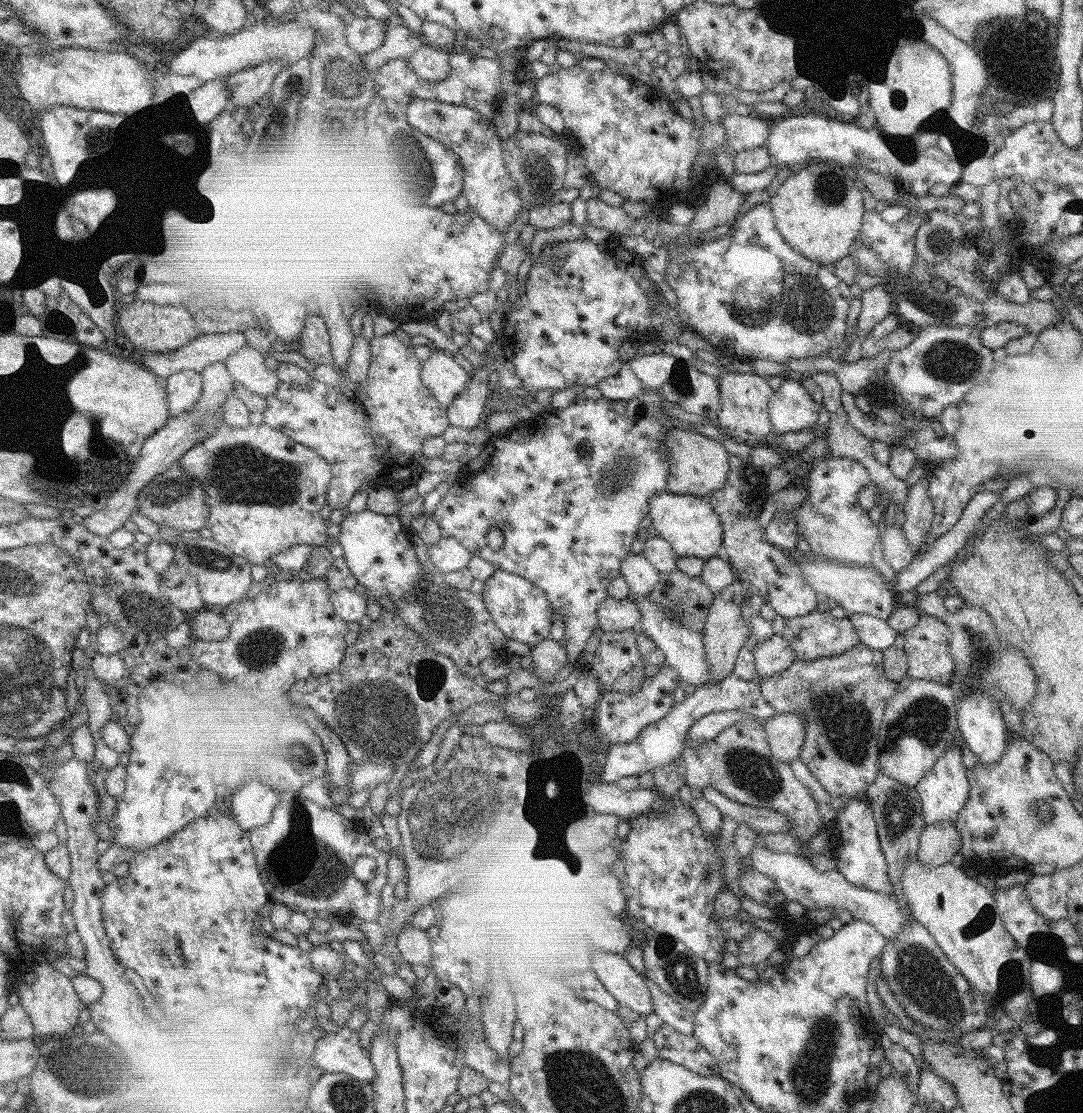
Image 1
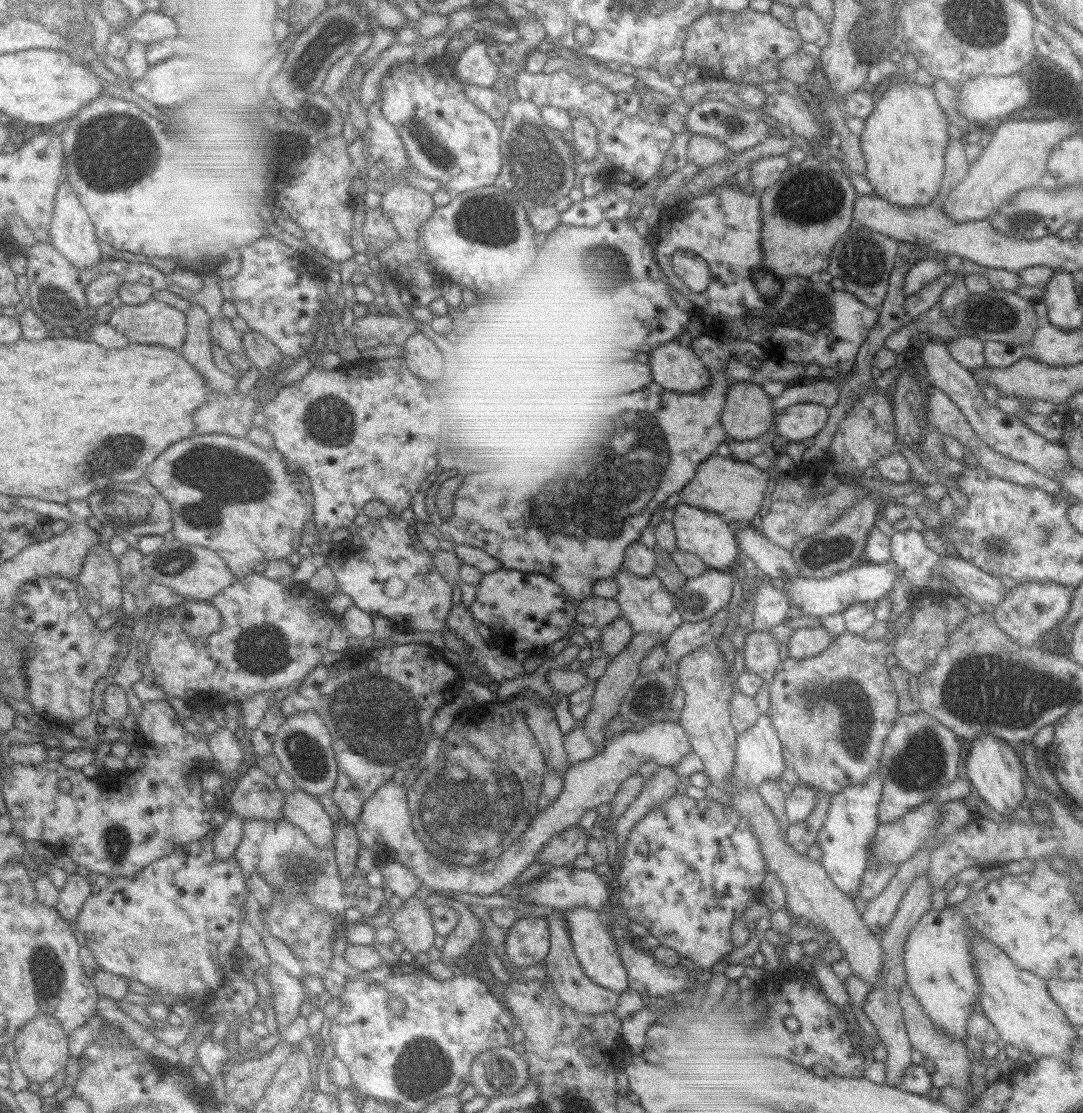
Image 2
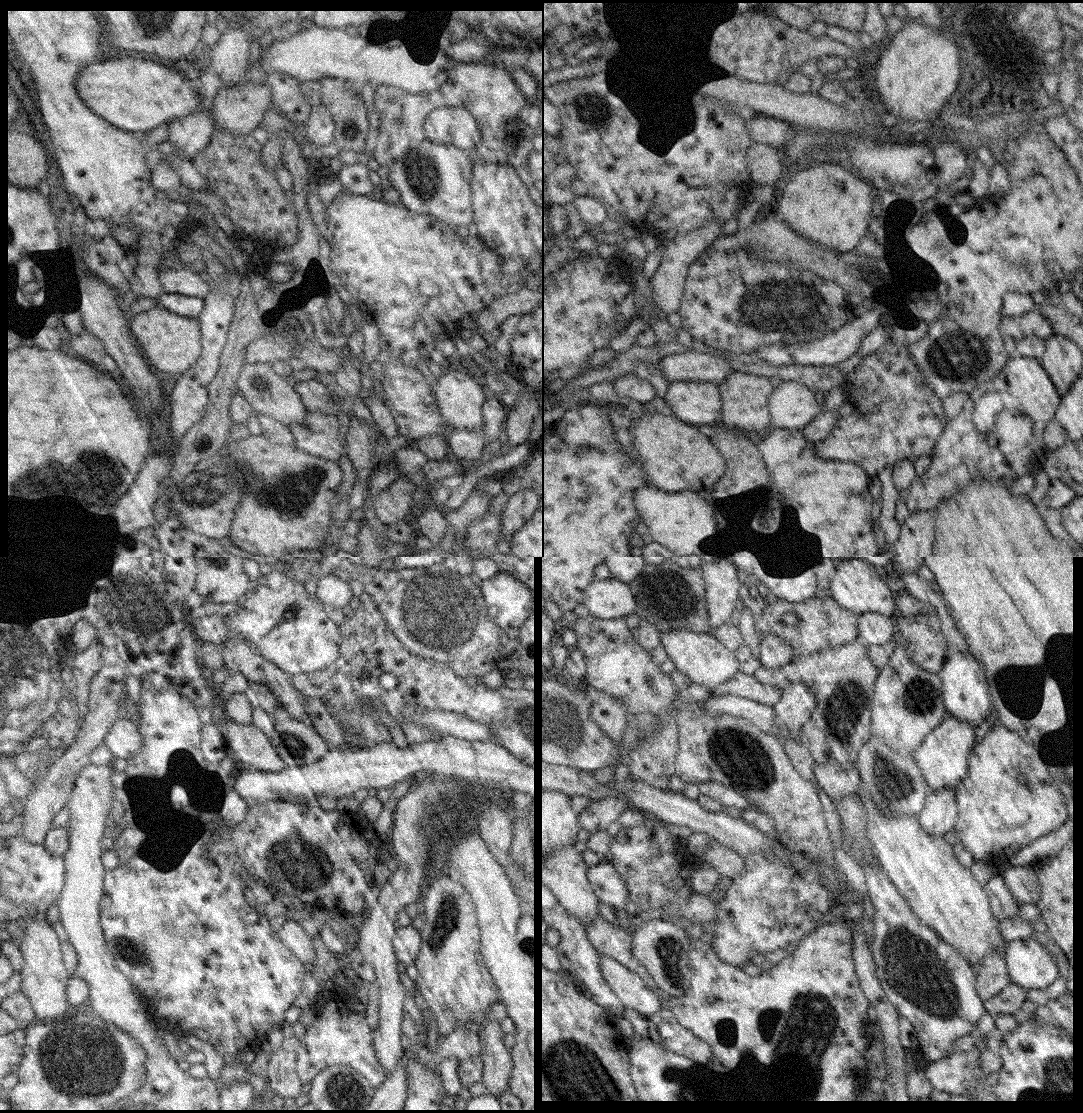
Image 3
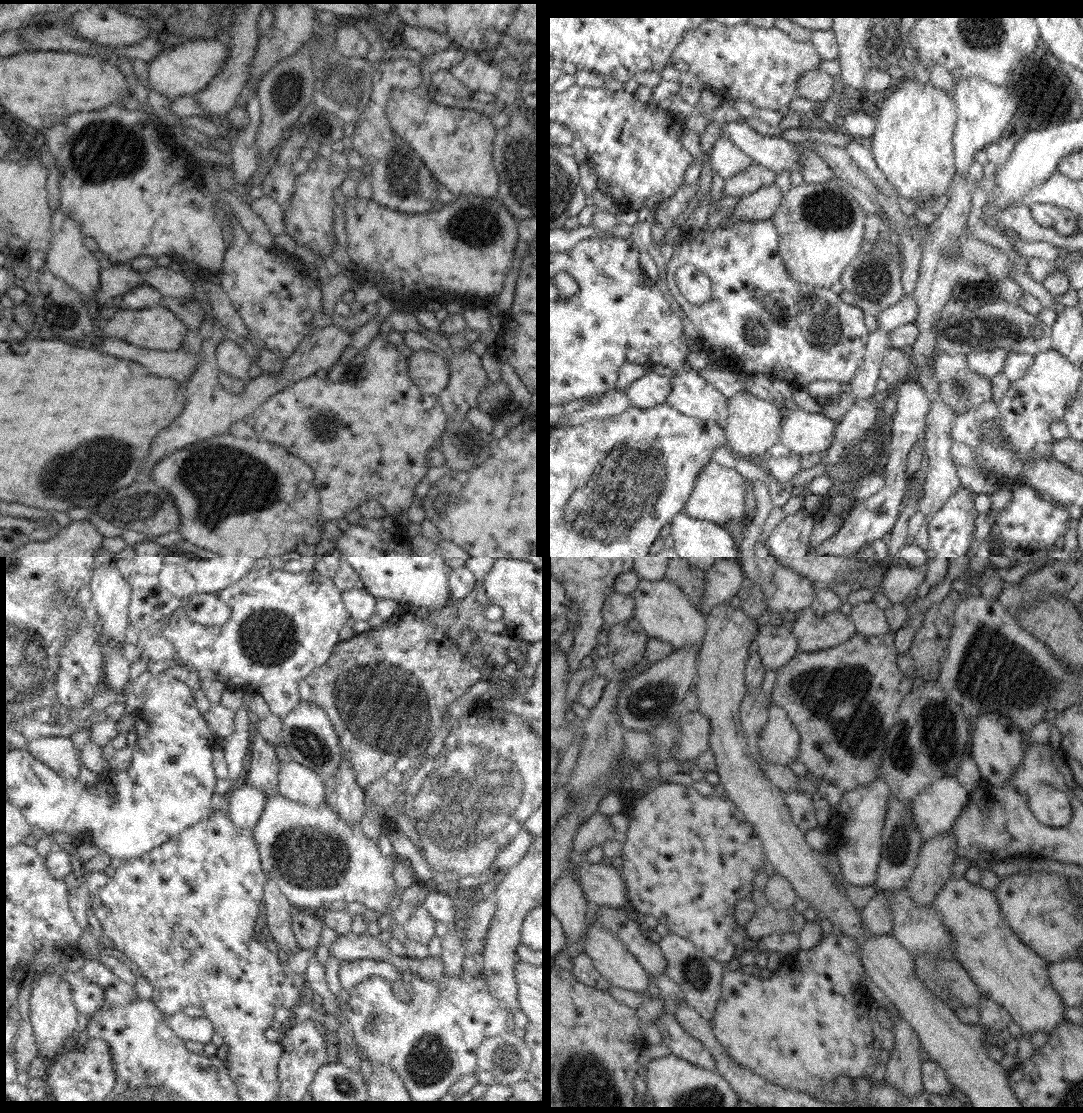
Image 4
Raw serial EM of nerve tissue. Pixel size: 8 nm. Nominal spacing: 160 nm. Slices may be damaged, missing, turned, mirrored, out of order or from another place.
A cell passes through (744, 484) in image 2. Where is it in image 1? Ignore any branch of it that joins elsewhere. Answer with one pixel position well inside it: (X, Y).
(699, 466)

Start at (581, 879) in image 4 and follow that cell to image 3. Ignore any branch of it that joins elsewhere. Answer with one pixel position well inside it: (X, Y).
(610, 889)

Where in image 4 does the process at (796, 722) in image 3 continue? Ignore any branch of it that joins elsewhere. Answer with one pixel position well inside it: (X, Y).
(778, 743)

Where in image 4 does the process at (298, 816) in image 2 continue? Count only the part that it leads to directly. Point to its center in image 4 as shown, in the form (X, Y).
(298, 782)

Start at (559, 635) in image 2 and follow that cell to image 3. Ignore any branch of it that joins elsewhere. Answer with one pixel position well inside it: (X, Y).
(508, 602)

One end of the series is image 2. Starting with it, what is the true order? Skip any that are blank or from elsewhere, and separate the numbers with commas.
2, 4, 1, 3

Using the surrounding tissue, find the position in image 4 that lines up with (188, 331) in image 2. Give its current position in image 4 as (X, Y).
(182, 335)

